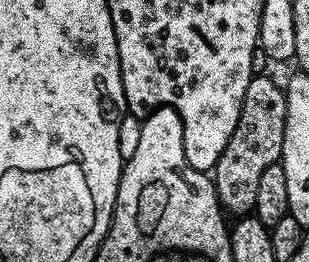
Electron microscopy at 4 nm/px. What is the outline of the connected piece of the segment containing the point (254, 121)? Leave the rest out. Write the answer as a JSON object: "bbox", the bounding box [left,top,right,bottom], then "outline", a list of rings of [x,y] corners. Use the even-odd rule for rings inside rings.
{"bbox":[211,74,287,218],"outline":[[[254,74],[239,110],[239,122],[235,122],[235,130],[231,138],[227,138],[227,146],[223,146],[223,154],[219,154],[219,162],[211,170],[217,201],[230,217],[240,218],[254,211],[263,173],[281,159],[286,126],[287,98],[284,87],[280,83],[277,85],[269,74]]]}

